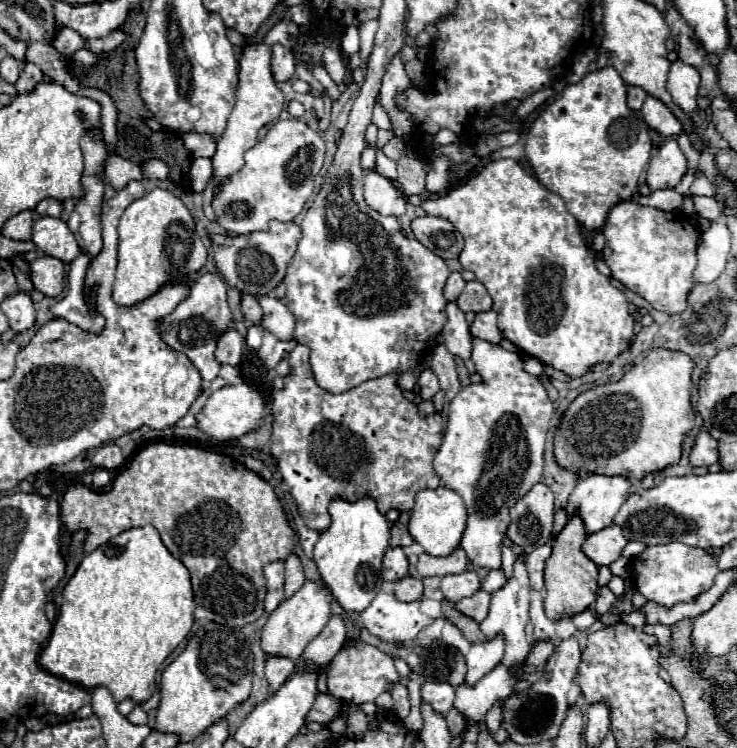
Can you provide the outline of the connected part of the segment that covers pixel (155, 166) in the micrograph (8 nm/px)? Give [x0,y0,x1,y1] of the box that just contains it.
[143,160,169,180]

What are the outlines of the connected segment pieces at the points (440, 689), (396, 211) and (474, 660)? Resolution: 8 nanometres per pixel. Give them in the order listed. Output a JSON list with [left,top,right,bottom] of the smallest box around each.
[[421,682,455,716],[365,170,407,216],[465,634,505,684]]

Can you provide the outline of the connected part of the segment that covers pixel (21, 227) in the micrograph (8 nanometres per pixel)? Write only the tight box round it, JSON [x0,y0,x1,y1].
[1,210,33,240]

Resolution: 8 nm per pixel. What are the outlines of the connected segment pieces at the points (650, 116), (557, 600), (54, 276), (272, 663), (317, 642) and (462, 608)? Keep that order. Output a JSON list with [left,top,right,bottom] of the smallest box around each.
[[641,96,683,136],[545,514,597,618],[29,256,65,298],[265,654,295,692],[297,616,347,666],[455,590,489,622]]

